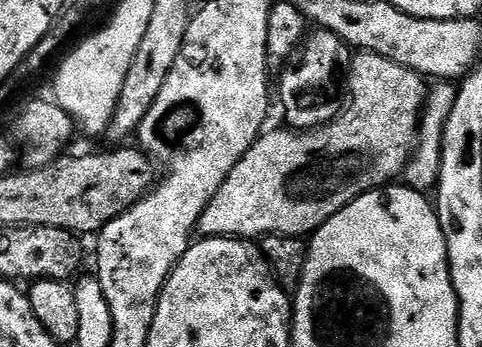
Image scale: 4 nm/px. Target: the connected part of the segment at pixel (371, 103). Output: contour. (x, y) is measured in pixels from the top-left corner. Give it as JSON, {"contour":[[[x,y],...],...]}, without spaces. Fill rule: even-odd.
{"contour":[[[360,52],[352,59],[352,67],[348,74],[347,89],[349,91],[352,90],[352,103],[349,106],[347,103],[343,107],[339,117],[333,119],[332,122],[303,132],[293,132],[291,129],[283,128],[284,130],[270,131],[271,129],[269,129],[267,132],[261,133],[255,144],[244,153],[242,160],[238,160],[238,164],[234,164],[230,176],[226,176],[222,188],[218,188],[218,192],[210,200],[208,207],[202,212],[198,227],[199,233],[205,238],[238,238],[241,240],[256,240],[252,238],[260,240],[265,236],[283,236],[285,238],[308,236],[315,232],[322,224],[326,224],[326,220],[330,220],[330,216],[334,216],[342,208],[346,208],[346,204],[350,204],[358,196],[362,196],[371,190],[379,190],[382,186],[395,183],[403,175],[404,167],[408,165],[408,160],[412,157],[412,152],[417,146],[418,119],[424,109],[426,97],[425,79],[417,74],[416,71],[394,64],[382,56]]]}

